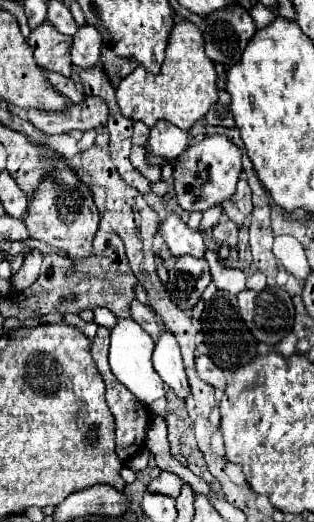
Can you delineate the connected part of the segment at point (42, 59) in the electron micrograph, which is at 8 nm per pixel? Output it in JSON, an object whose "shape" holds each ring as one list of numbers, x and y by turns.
{"shape":[[43,22,39,24,39,28,31,30,27,42,33,48,35,62,41,68,59,72,63,76,71,74,71,36,63,36,57,28,53,28,53,24]]}

